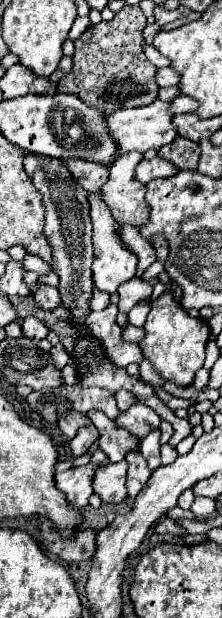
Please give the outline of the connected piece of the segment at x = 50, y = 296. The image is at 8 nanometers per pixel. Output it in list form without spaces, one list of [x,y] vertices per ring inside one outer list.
[[[39,284],[39,288],[33,292],[33,300],[41,310],[53,310],[61,304],[57,288],[49,284]]]

